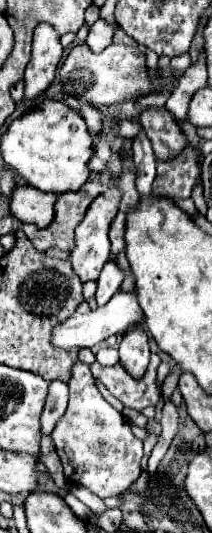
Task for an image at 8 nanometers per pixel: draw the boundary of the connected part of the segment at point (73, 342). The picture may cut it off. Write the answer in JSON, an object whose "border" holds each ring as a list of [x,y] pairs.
{"border":[[[117,292],[105,306],[101,306],[89,314],[77,314],[75,312],[69,320],[57,324],[53,330],[51,342],[59,348],[93,348],[95,344],[103,342],[105,338],[109,338],[113,334],[123,334],[129,326],[141,324],[141,322],[143,322],[143,312],[137,304],[135,294],[133,292],[129,292],[129,294]]]}

